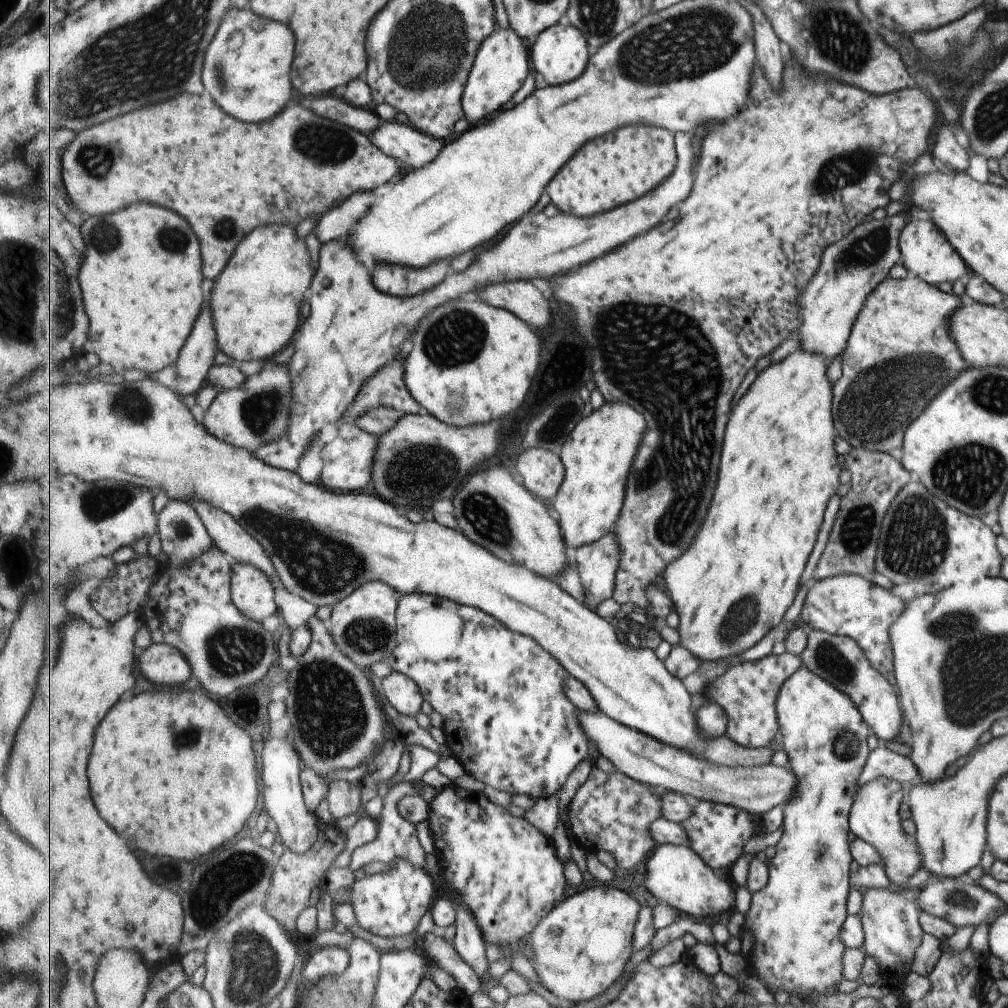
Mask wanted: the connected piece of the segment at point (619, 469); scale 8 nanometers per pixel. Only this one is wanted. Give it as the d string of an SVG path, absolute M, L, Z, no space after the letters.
M606 401L579 421L560 453L566 464L566 479L559 489L559 494L552 501L553 509L559 515L558 520L567 546L577 550L614 532L626 502L627 479L630 478L631 468L638 458L646 430L645 418L623 401Z

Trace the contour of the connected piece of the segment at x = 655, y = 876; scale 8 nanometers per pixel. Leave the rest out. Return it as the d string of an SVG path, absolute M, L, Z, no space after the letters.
M661 844L646 860L647 890L659 900L691 916L719 916L736 903L736 888L730 877L713 870L689 845Z

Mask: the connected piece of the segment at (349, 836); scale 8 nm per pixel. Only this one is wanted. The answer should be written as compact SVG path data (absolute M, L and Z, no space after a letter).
M369 816L359 817L357 822L348 831L343 831L343 834L345 834L345 848L337 856L337 860L333 860L333 867L347 867L353 850L357 850L359 846L372 843L376 839L378 830L379 827L376 819L372 819Z

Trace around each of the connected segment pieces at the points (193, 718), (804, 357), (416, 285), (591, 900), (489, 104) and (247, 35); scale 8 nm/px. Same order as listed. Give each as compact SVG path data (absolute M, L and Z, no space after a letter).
M159 690L159 692L145 692L143 696L135 696L131 700L121 700L113 710L111 716L107 716L105 724L99 726L99 732L95 734L95 752L91 754L91 792L95 792L95 804L99 812L103 812L103 818L117 830L123 832L123 838L133 842L139 850L149 852L153 856L171 856L179 860L193 862L205 854L211 854L231 842L249 818L253 816L257 804L259 804L259 772L257 772L257 758L253 750L251 736L237 726L225 710L207 696L203 690Z
M797 349L782 361L769 365L764 371L761 371L754 382L751 384L751 390L739 400L739 404L735 406L731 420L727 424L727 436L725 436L725 444L723 444L723 464L721 464L721 474L719 474L719 484L717 484L717 492L715 492L715 500L709 512L707 522L703 524L703 530L699 532L695 544L689 548L689 552L685 556L681 556L675 564L671 564L671 568L667 567L664 572L664 582L668 590L669 596L675 600L674 609L679 616L678 629L682 638L682 646L691 654L699 657L700 663L705 660L723 660L727 656L733 656L753 648L759 640L763 640L763 636L783 622L785 612L789 610L789 606L793 604L797 590L799 590L799 582L801 576L805 572L807 566L807 556L813 548L815 536L817 536L817 528L821 524L821 516L825 510L827 500L837 492L839 482L839 462L837 462L837 454L833 450L833 426L835 426L835 388L833 388L833 406L831 406L831 386L827 382L825 376L827 363L824 358L817 353L812 353L807 349Z
M439 260L439 264L431 264L427 268L415 270L415 268L403 268L397 264L379 264L379 268L373 270L375 286L381 292L395 294L395 296L415 296L425 290L435 288L441 284L451 272L449 260Z
M608 883L587 887L559 903L543 920L543 924L538 924L535 928L529 945L531 958L537 960L537 963L532 964L539 982L564 1003L584 1003L606 993L624 976L625 964L635 951L634 932L640 911L641 904L631 894L611 887Z
M511 26L506 30L497 28L482 42L462 96L465 118L471 124L479 124L493 116L521 90L529 76L530 44L531 41L519 36Z
M233 5L207 49L206 60L203 63L203 82L207 84L207 92L227 114L243 122L266 123L281 114L285 106L289 106L289 100L293 98L293 80L291 80L293 58L295 58L295 34L289 26L255 14L249 5L244 9Z

